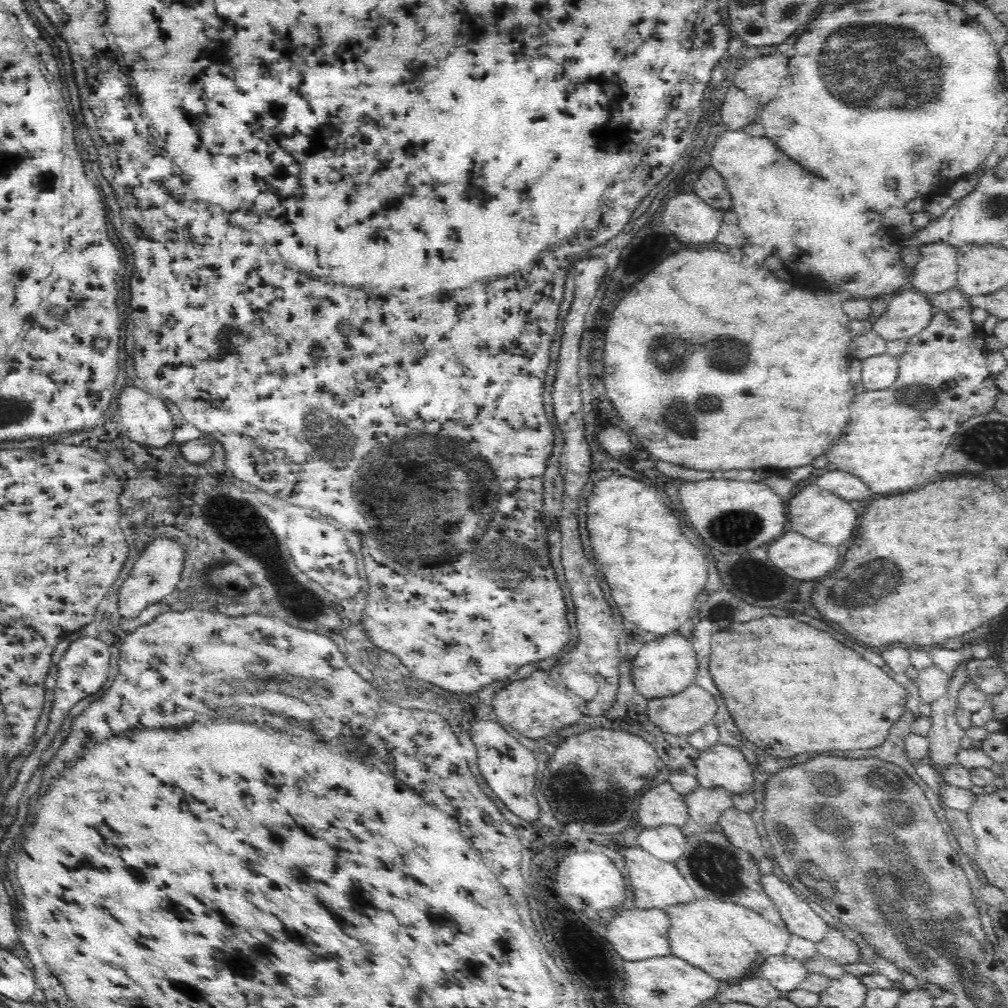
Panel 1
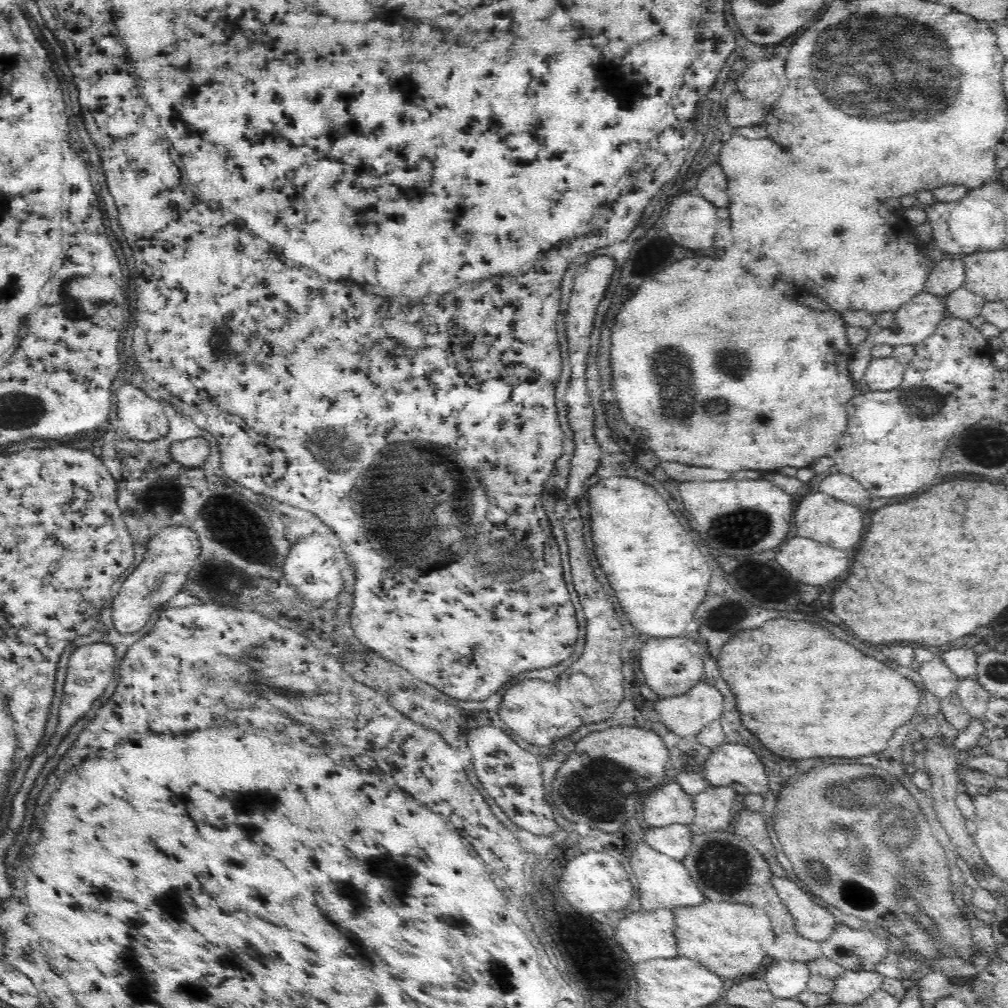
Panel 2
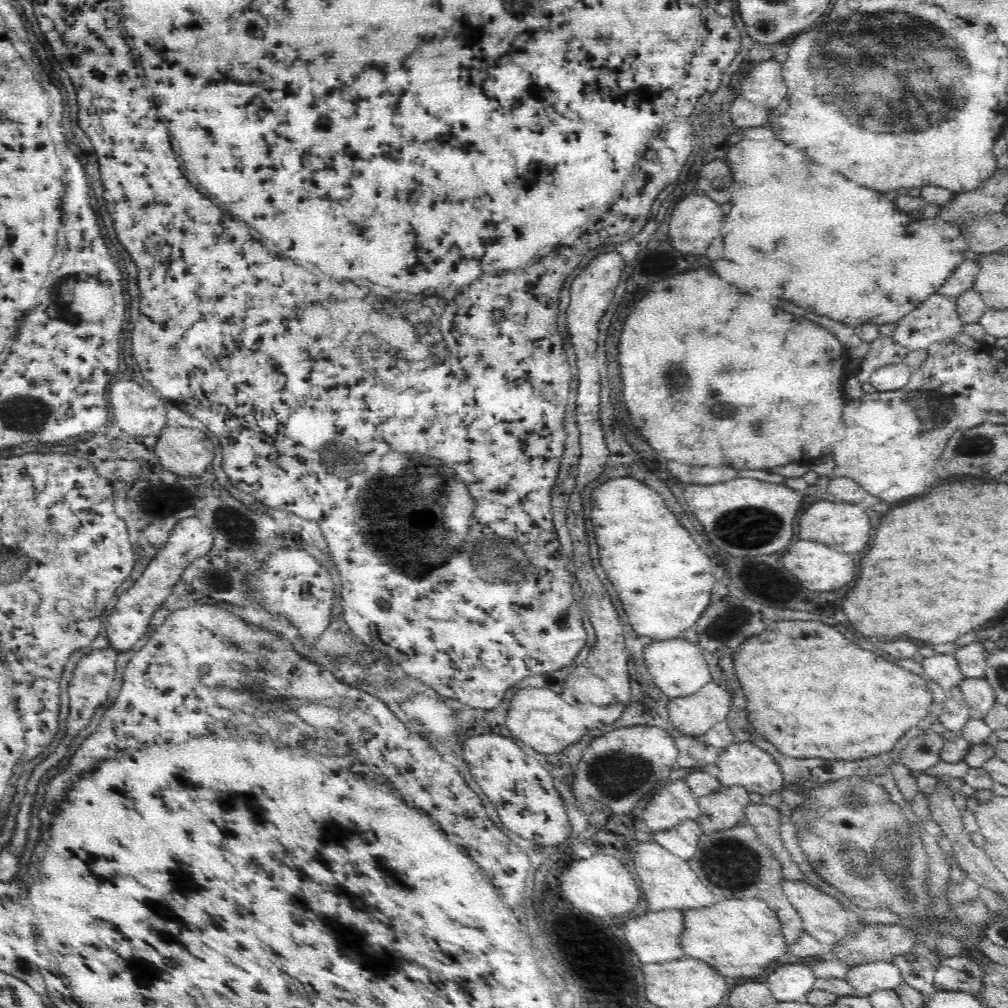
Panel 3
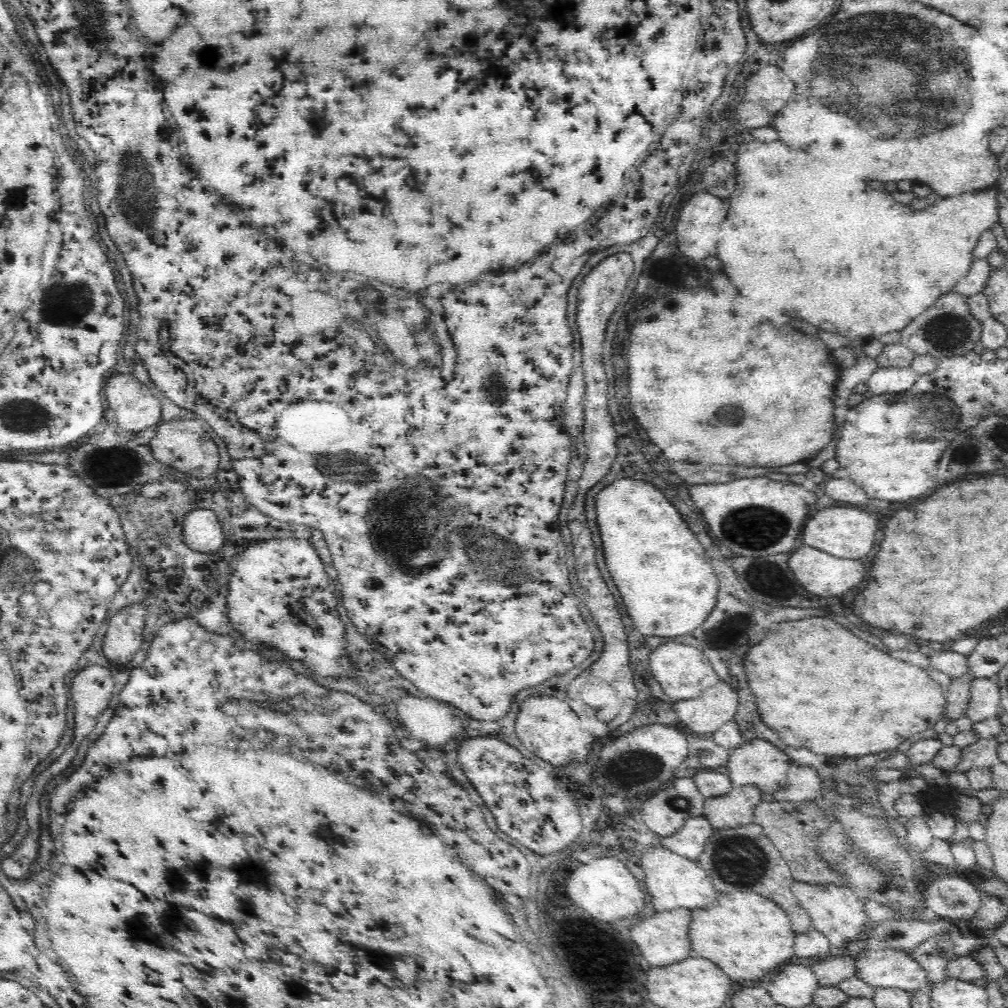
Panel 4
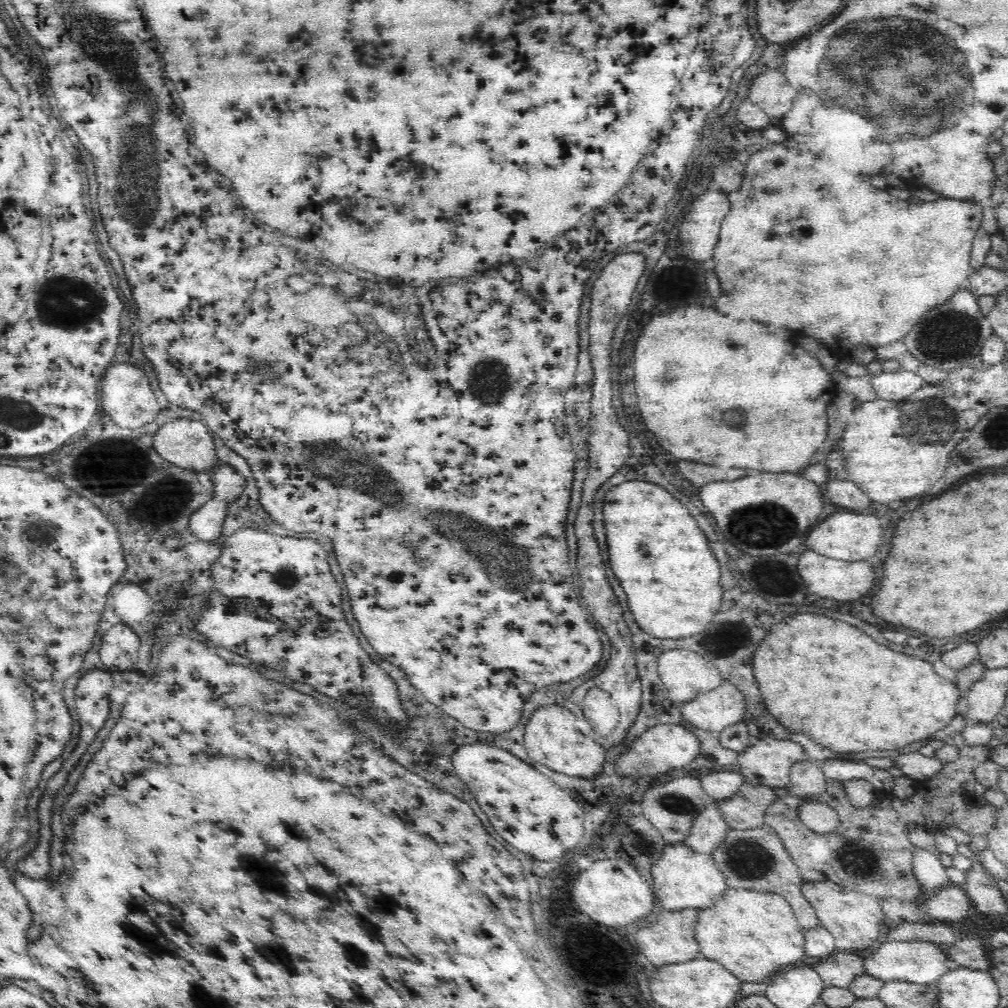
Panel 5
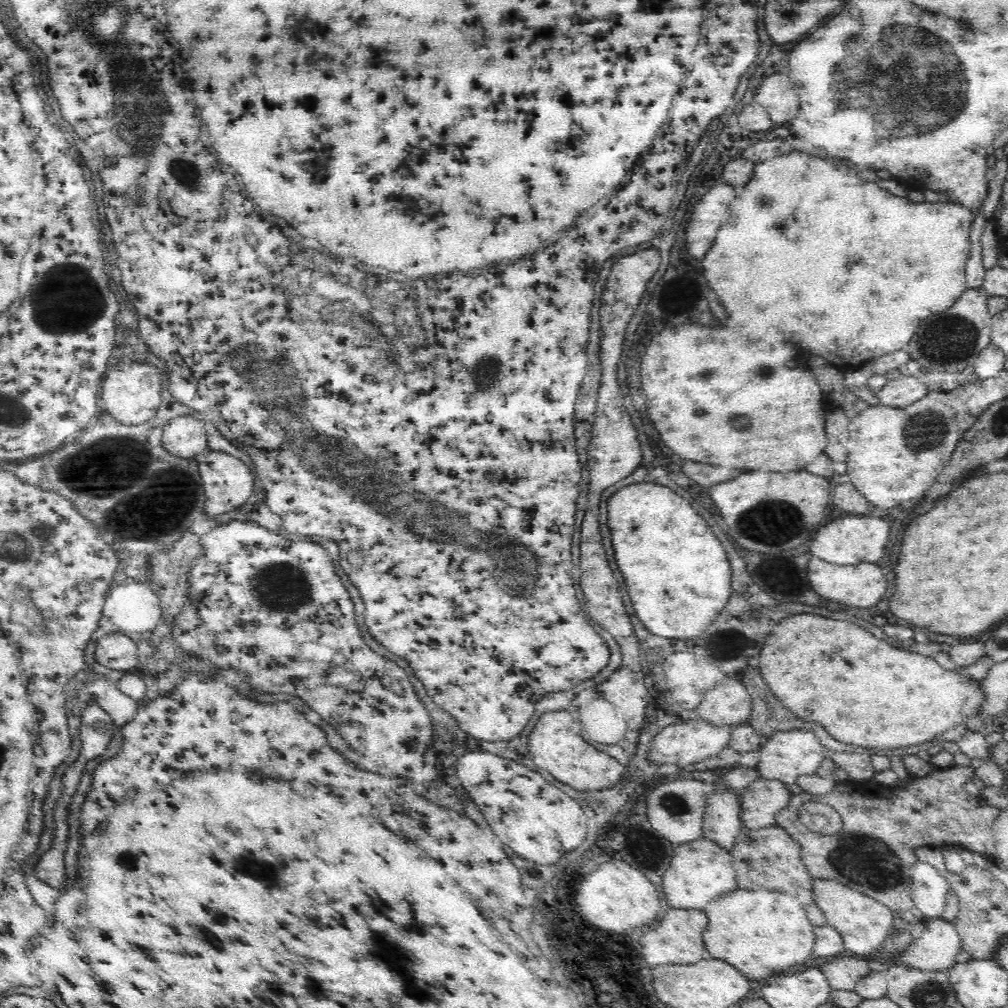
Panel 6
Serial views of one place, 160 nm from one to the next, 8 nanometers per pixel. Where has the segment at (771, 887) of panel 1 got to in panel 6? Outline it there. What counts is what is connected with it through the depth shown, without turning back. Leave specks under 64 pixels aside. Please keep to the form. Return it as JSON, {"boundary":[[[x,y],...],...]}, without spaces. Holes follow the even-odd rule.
{"boundary":[[[813,879],[812,889],[815,901],[824,913],[827,924],[840,933],[844,949],[850,950],[851,954],[854,956],[871,954],[885,941],[889,941],[894,932],[892,927],[894,916],[892,910],[885,904],[834,880]]]}

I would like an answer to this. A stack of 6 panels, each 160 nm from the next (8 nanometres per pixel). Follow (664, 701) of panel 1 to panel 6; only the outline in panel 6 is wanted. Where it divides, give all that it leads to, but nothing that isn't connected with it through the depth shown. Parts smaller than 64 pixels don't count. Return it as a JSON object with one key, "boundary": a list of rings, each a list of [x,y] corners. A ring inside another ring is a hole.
{"boundary":[[[726,678],[703,694],[693,717],[716,728],[747,724],[751,715],[751,698],[746,687],[735,679]]]}

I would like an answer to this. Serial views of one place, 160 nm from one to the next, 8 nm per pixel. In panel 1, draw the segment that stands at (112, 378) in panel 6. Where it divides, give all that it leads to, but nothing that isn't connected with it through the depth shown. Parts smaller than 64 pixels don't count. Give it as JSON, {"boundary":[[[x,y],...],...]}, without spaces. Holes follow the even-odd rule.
{"boundary":[[[126,388],[118,396],[122,432],[146,446],[162,448],[174,438],[174,419],[169,403],[138,388]]]}

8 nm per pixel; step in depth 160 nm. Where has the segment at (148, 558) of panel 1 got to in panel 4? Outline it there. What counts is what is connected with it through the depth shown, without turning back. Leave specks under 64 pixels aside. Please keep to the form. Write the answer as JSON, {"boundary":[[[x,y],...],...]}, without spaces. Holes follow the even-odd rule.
{"boundary":[[[194,509],[181,524],[183,544],[190,550],[211,553],[223,545],[223,530],[213,510]],[[144,600],[134,601],[134,604],[124,606],[112,615],[103,640],[106,658],[124,664],[140,650],[148,614],[147,605]]]}

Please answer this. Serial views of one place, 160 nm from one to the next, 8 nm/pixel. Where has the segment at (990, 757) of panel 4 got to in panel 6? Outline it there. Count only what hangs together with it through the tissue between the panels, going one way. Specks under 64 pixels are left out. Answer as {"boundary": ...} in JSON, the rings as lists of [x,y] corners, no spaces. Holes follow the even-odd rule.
{"boundary":[[[969,764],[954,765],[944,769],[937,768],[931,775],[922,776],[922,778],[910,776],[908,784],[904,787],[897,784],[888,787],[870,780],[866,784],[866,790],[837,783],[825,795],[813,795],[803,791],[800,794],[792,794],[787,805],[775,814],[775,825],[783,828],[788,836],[799,844],[799,857],[813,879],[834,880],[885,904],[890,910],[898,912],[899,916],[906,915],[915,905],[911,895],[913,890],[910,872],[910,865],[917,861],[914,847],[926,845],[939,847],[945,841],[952,841],[993,860],[995,846],[992,825],[1002,810],[968,793],[964,784],[972,780],[974,775],[975,769]],[[810,801],[828,803],[840,812],[844,819],[844,826],[838,834],[834,836],[816,834],[799,821],[798,808]]]}

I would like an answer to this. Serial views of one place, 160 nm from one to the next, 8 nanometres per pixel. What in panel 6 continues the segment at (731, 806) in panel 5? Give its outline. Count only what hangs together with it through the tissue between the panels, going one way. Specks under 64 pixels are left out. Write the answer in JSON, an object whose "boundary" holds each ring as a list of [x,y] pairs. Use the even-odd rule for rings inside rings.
{"boundary":[[[754,779],[739,792],[739,820],[748,830],[775,824],[775,814],[790,800],[791,793],[778,780]]]}

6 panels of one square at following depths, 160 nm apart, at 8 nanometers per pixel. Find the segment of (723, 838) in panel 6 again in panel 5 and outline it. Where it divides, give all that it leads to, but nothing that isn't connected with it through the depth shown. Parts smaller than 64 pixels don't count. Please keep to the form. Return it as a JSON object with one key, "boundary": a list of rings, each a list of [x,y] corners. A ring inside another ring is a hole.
{"boundary":[[[710,802],[704,810],[691,822],[690,834],[683,840],[683,844],[696,854],[710,855],[723,841],[726,831],[730,829],[722,815]]]}

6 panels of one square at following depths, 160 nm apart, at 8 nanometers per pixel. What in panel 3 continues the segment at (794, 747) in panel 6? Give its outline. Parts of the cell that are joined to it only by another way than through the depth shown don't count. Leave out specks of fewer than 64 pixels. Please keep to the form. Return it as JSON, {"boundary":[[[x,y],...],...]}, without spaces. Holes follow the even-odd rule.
{"boundary":[[[734,743],[726,746],[720,750],[715,764],[718,766],[717,781],[724,788],[743,786],[749,793],[758,792],[758,794],[768,796],[778,792],[783,783],[782,771],[772,756],[751,743]]]}

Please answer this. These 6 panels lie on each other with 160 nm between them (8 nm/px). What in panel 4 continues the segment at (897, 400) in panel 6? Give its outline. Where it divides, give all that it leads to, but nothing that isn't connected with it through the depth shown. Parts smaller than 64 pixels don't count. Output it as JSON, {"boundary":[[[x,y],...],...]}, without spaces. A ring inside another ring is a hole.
{"boundary":[[[911,366],[878,368],[868,379],[868,386],[875,395],[899,393],[907,391],[918,376]]]}

